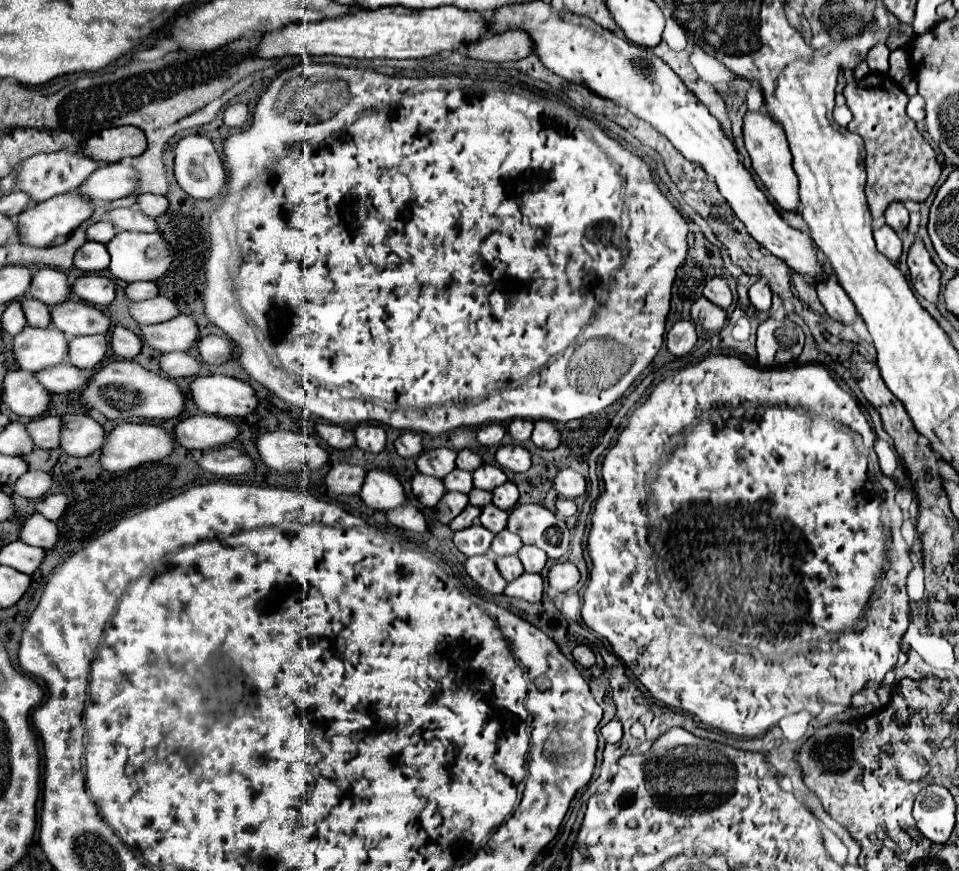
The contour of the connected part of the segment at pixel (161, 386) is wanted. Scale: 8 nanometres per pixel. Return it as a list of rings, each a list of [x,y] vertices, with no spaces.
[[[112,361],[102,367],[84,389],[82,397],[90,407],[98,409],[108,419],[174,419],[184,413],[184,393],[176,381],[144,369],[134,361]]]

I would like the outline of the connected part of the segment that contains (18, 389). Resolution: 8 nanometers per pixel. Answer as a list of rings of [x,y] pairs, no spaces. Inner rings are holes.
[[[10,371],[4,377],[4,403],[20,417],[36,419],[48,411],[50,393],[34,379],[30,371]]]

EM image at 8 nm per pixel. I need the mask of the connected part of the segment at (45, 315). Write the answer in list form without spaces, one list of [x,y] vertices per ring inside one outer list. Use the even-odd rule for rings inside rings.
[[[22,299],[20,303],[22,303],[24,315],[30,327],[48,327],[50,325],[50,311],[44,303],[38,303],[36,299]]]

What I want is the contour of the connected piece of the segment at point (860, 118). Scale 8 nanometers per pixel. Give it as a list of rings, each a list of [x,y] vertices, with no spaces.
[[[869,73],[844,87],[846,105],[852,111],[848,131],[858,133],[866,143],[866,197],[872,217],[880,221],[884,211],[894,201],[926,201],[932,187],[938,183],[942,167],[934,149],[922,139],[914,121],[906,115],[908,95],[886,75]]]

